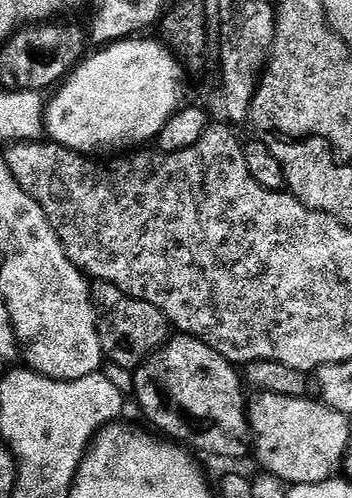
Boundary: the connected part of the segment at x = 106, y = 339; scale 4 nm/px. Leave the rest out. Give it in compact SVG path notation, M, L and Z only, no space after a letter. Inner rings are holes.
M102 282L91 284L91 302L97 313L97 327L104 357L110 363L112 360L117 367L134 370L147 357L152 356L156 348L162 348L167 343L169 325L155 306L129 298L129 294L117 290L117 286Z

